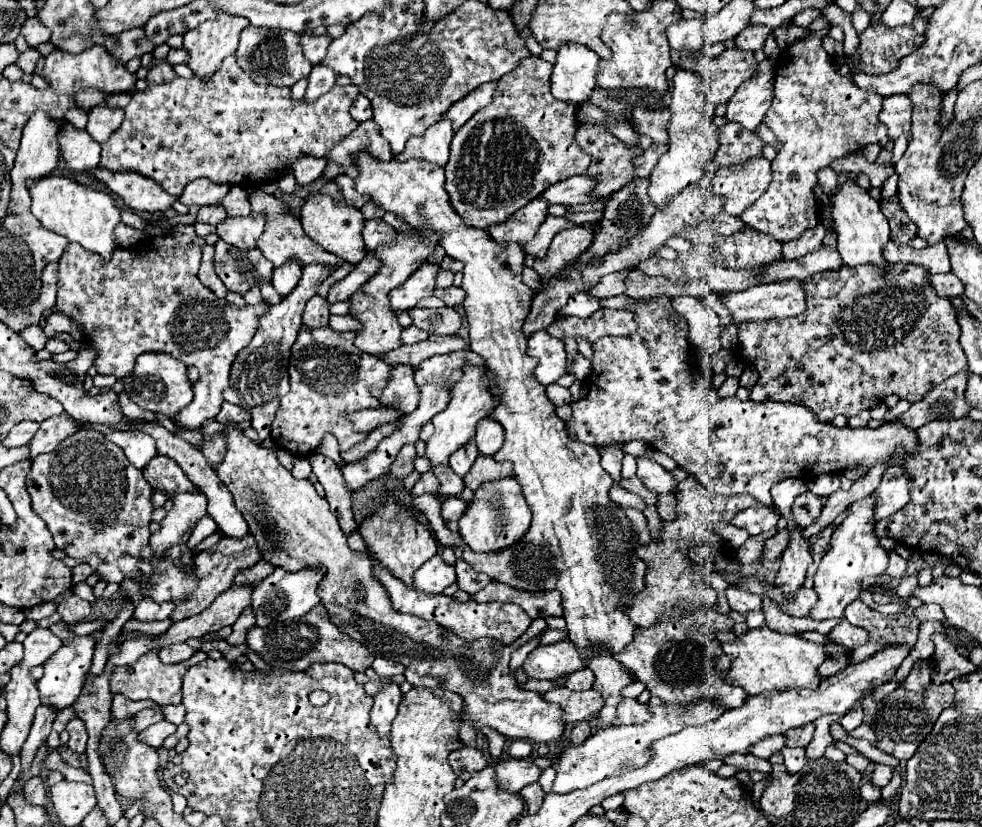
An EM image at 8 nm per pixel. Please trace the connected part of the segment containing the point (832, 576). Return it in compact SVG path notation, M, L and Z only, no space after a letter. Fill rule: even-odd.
M863 498L849 506L849 516L833 530L831 548L823 554L821 566L815 574L813 590L817 592L817 604L811 608L809 618L813 620L829 620L841 618L847 604L859 598L863 590L863 578L881 576L887 570L887 552L879 546L877 536L873 532L873 498Z

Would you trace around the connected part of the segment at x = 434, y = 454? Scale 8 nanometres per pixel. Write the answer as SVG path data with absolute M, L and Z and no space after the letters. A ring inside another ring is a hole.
M471 366L465 368L463 378L453 386L451 390L451 400L449 406L439 412L437 416L433 416L433 424L435 424L435 432L433 436L425 442L425 458L429 458L431 466L445 466L449 462L449 456L459 450L461 446L465 446L473 436L475 436L475 426L479 420L483 420L485 416L489 416L489 412L493 410L493 394L489 392L489 386L485 386L481 382L483 376L483 368L481 366Z

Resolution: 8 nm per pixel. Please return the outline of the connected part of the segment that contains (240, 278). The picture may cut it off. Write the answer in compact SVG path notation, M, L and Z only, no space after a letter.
M217 240L215 244L213 262L227 290L235 290L239 294L247 292L251 286L263 280L271 280L271 272L273 272L273 264L263 256L259 248L243 252L223 240Z

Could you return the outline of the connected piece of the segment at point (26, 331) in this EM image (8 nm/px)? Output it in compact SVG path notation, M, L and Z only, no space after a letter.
M31 324L27 328L23 328L19 332L19 336L33 348L33 350L43 350L45 344L47 344L47 336L43 332L43 328L39 324Z

